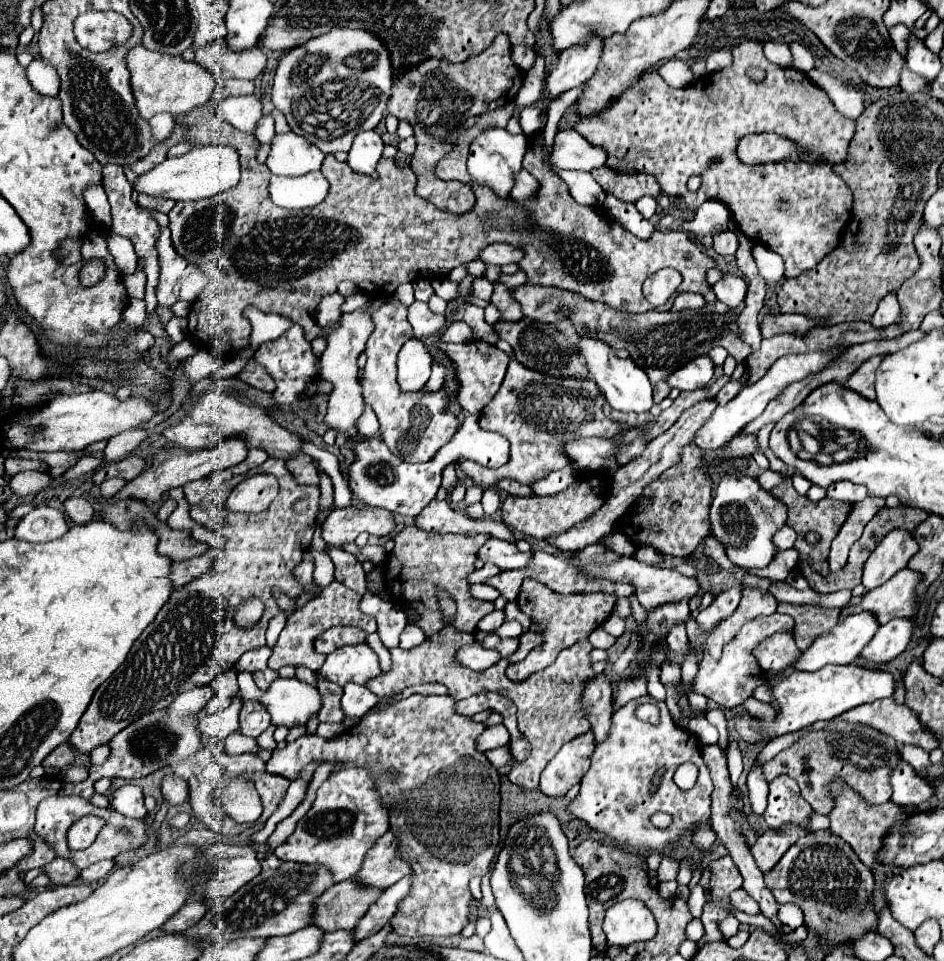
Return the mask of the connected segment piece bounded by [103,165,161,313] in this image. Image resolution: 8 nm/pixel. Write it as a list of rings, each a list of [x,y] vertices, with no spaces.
[[[107,165],[103,167],[103,189],[107,193],[109,205],[111,205],[111,215],[113,215],[113,225],[111,229],[117,235],[123,235],[127,239],[133,241],[135,245],[135,253],[139,257],[139,263],[143,267],[143,271],[147,273],[147,291],[145,291],[145,301],[147,301],[147,313],[153,313],[157,307],[157,297],[155,297],[155,289],[157,289],[157,279],[159,279],[159,263],[157,263],[157,239],[161,233],[159,223],[153,219],[153,215],[149,211],[145,211],[143,207],[139,207],[133,199],[131,199],[131,185],[123,175],[123,167],[119,165]]]

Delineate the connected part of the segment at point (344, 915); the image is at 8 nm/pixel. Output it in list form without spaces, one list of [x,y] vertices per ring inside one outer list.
[[[353,879],[337,883],[315,899],[311,925],[321,927],[323,933],[337,929],[349,931],[359,923],[359,919],[379,895],[381,891],[363,887]]]

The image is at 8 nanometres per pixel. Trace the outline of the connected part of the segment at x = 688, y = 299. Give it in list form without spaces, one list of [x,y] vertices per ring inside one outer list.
[[[679,293],[675,297],[675,303],[673,303],[673,309],[679,311],[679,309],[699,309],[705,305],[705,299],[697,293]]]

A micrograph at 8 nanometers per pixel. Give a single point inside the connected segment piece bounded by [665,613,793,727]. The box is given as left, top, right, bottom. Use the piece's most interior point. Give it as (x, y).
(730, 680)

